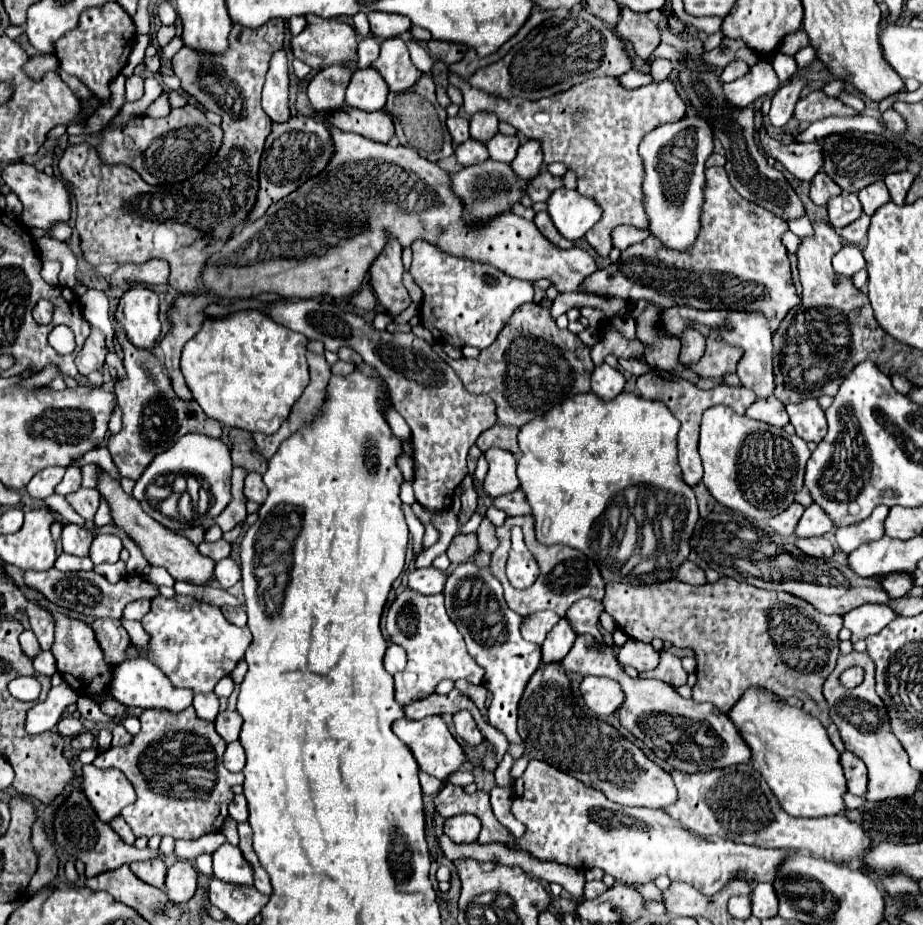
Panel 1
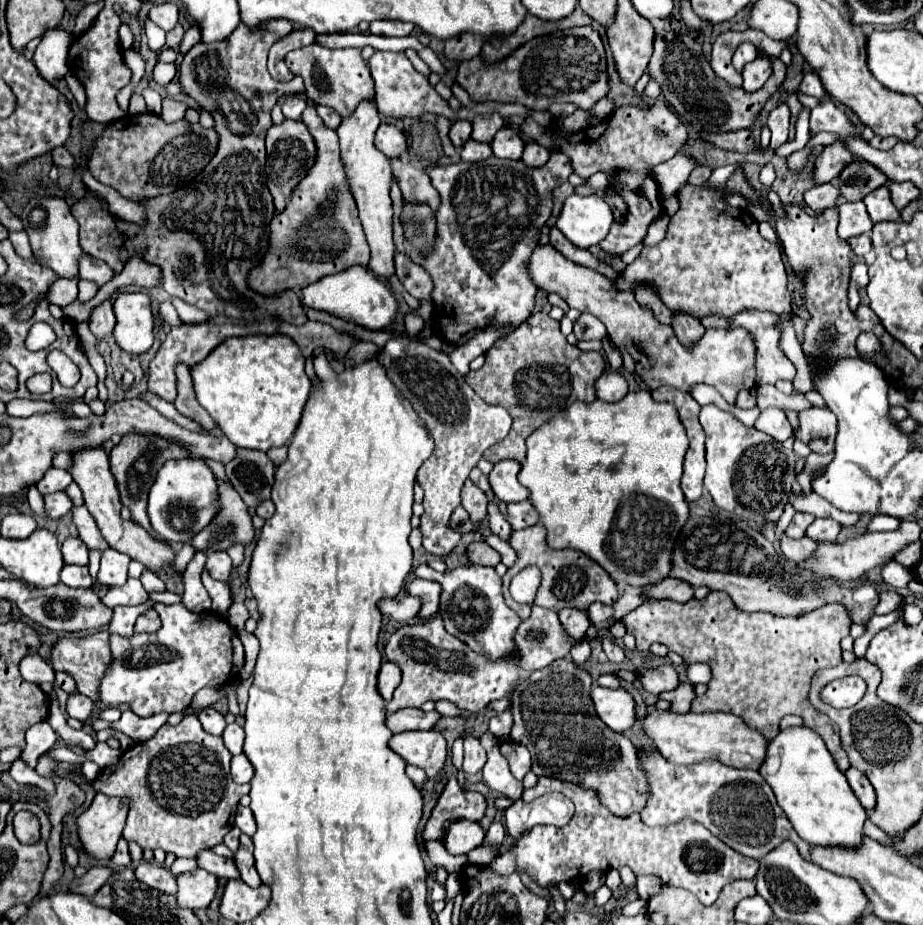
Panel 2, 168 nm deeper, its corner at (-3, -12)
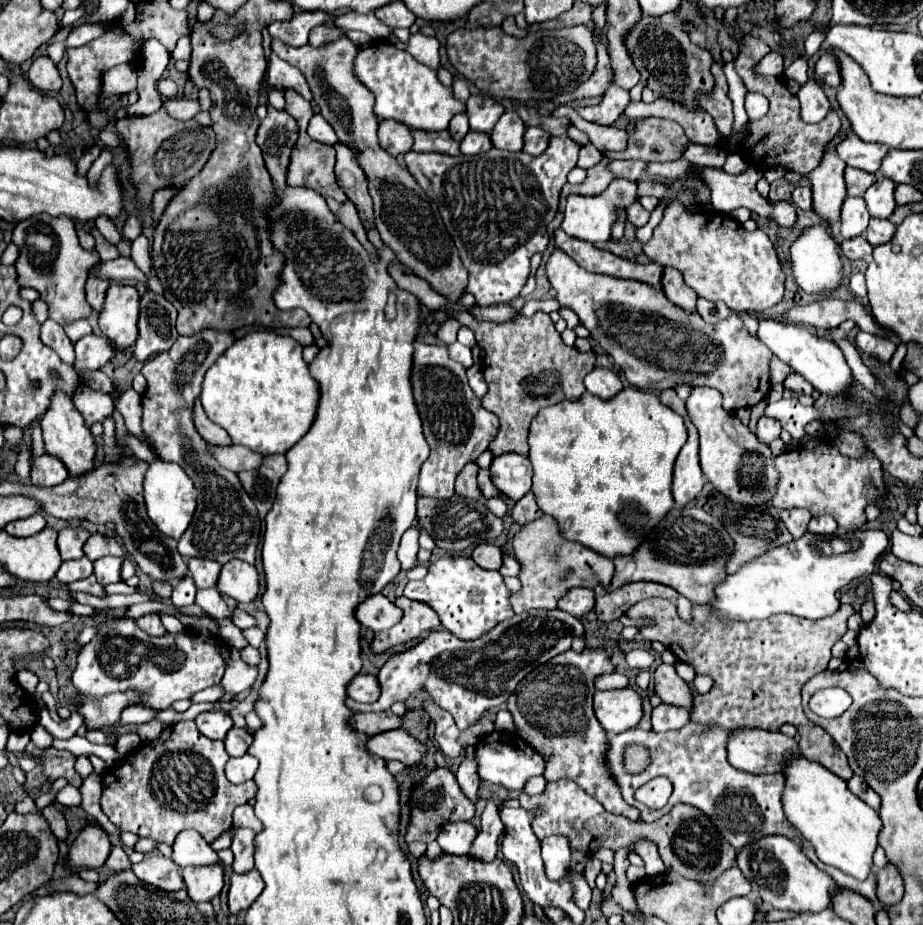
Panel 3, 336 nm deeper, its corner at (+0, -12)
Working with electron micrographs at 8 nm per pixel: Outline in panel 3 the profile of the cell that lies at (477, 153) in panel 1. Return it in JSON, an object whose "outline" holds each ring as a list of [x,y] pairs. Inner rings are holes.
{"outline":[[[468,131],[466,137],[460,141],[460,151],[462,155],[478,155],[482,151],[492,149],[492,141],[488,133],[480,133],[480,131]]]}

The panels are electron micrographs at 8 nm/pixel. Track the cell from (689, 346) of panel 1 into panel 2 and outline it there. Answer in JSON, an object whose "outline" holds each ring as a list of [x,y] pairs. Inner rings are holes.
{"outline":[[[687,313],[673,315],[673,329],[675,329],[679,343],[685,349],[693,349],[695,343],[699,343],[701,335],[705,335],[705,327],[701,325],[701,321],[693,315],[687,315]]]}

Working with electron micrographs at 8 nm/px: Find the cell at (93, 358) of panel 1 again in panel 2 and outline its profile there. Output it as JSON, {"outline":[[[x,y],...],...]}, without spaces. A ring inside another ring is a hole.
{"outline":[[[107,299],[99,307],[95,307],[95,311],[89,319],[89,327],[97,339],[105,339],[113,333],[113,325],[115,325],[115,315],[113,315],[113,307],[111,307],[111,299]]]}

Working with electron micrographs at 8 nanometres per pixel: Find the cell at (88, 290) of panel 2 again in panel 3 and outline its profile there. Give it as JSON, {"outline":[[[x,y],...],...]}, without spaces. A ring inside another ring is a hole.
{"outline":[[[80,319],[73,323],[68,323],[64,325],[63,328],[73,344],[84,335],[92,333],[92,328],[87,319]]]}

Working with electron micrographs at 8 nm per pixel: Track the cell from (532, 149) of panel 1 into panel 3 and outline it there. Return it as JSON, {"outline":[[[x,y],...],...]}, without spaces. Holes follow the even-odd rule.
{"outline":[[[528,127],[526,135],[524,135],[524,151],[530,155],[542,155],[548,147],[550,137],[552,135],[540,127]]]}

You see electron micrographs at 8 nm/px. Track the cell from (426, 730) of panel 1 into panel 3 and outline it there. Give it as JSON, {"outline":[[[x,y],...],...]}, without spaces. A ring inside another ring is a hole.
{"outline":[[[392,729],[370,737],[366,741],[366,749],[376,757],[396,759],[404,765],[416,765],[426,755],[426,747],[402,729]]]}

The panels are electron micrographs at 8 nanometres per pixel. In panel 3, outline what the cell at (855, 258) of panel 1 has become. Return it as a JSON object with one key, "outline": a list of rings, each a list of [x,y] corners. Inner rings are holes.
{"outline":[[[856,273],[856,275],[850,277],[850,289],[858,297],[866,297],[866,283],[864,283],[864,275],[862,273]]]}

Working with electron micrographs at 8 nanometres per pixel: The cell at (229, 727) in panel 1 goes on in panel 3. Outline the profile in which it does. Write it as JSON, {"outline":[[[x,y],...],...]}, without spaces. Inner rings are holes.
{"outline":[[[232,727],[224,739],[226,743],[226,751],[230,757],[242,757],[246,755],[250,743],[252,743],[252,733],[248,729],[240,729],[240,727]]]}

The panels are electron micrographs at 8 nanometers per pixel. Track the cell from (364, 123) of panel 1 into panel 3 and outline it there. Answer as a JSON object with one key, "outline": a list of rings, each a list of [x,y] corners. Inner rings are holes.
{"outline":[[[394,119],[380,121],[378,137],[380,137],[380,145],[394,157],[400,153],[408,153],[414,143],[410,127],[406,127],[404,123],[394,123]]]}

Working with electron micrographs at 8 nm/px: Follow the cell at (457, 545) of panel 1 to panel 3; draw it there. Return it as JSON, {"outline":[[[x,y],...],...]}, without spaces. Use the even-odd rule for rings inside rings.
{"outline":[[[480,543],[472,551],[472,559],[482,567],[482,569],[500,569],[502,567],[502,549],[492,545],[492,543]]]}

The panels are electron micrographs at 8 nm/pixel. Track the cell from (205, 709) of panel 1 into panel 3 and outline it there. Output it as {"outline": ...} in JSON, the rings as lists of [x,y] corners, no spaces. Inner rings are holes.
{"outline":[[[204,711],[194,719],[198,731],[210,739],[224,739],[232,729],[232,717],[224,711]]]}

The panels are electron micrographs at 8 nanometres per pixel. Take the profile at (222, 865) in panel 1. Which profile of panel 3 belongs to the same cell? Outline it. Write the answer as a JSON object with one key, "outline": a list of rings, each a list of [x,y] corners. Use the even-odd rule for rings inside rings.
{"outline":[[[186,829],[178,833],[178,839],[174,839],[172,861],[180,867],[186,865],[198,867],[198,865],[214,865],[220,859],[216,851],[202,839],[202,835],[198,835],[192,829]]]}

